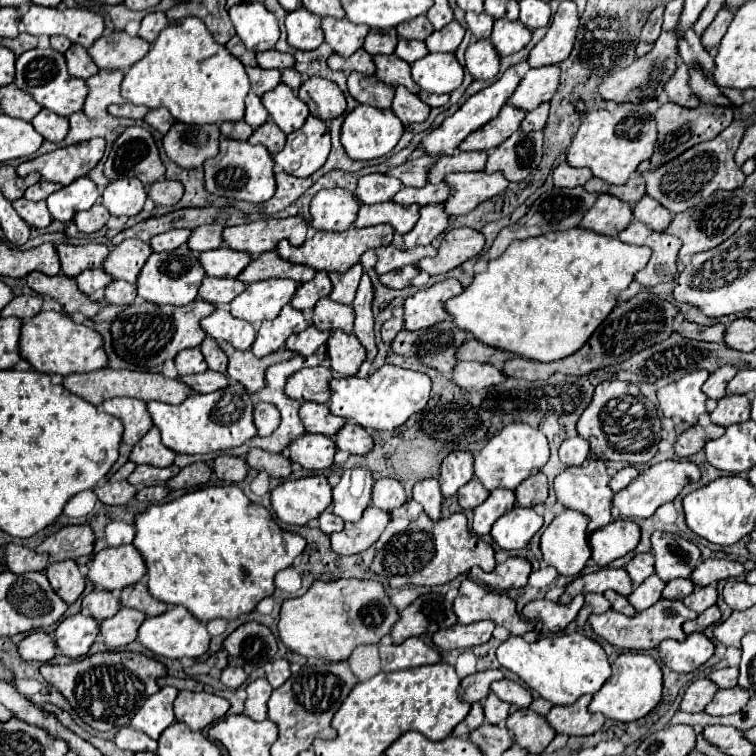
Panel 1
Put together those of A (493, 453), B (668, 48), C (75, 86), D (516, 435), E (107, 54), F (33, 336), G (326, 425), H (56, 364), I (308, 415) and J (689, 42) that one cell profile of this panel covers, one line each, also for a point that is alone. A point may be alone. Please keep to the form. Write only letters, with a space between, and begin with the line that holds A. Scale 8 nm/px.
A D
B
C
E
F H
G I
J

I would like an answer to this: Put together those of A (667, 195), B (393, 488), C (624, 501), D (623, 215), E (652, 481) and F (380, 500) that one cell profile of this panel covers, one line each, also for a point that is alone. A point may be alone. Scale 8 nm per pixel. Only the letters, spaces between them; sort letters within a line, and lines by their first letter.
A
B F
C E
D

